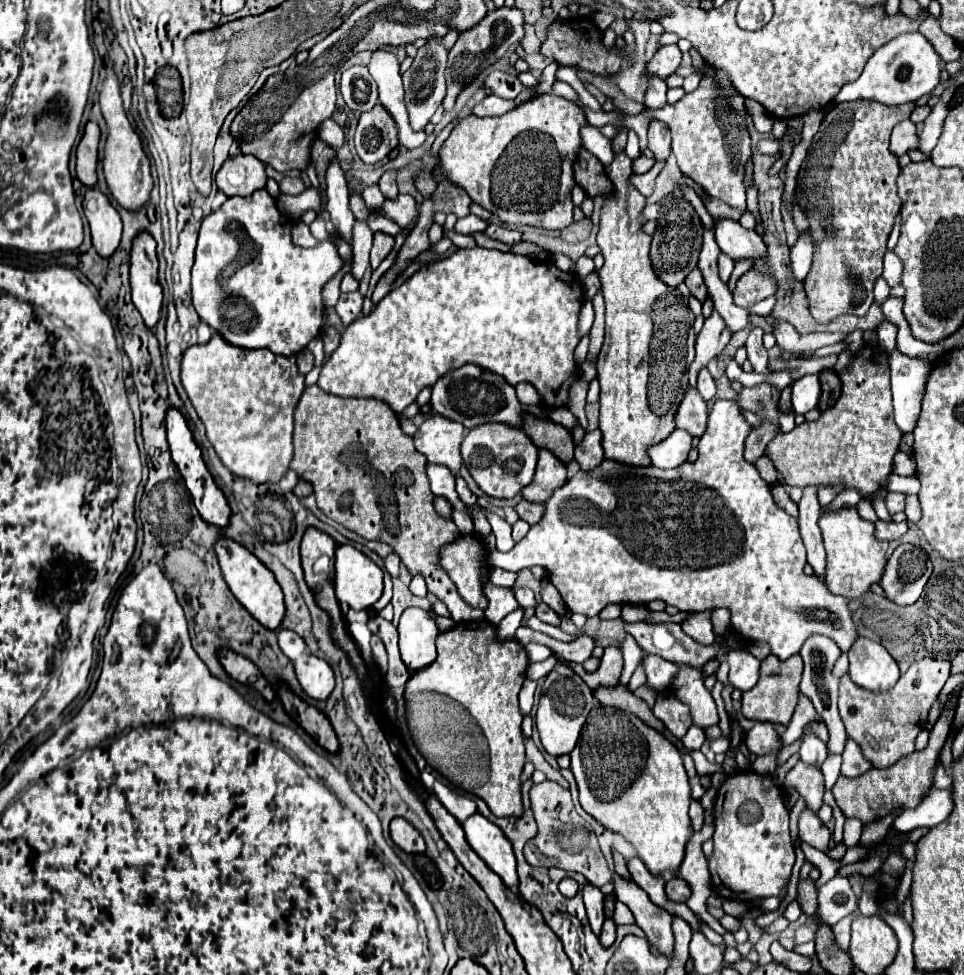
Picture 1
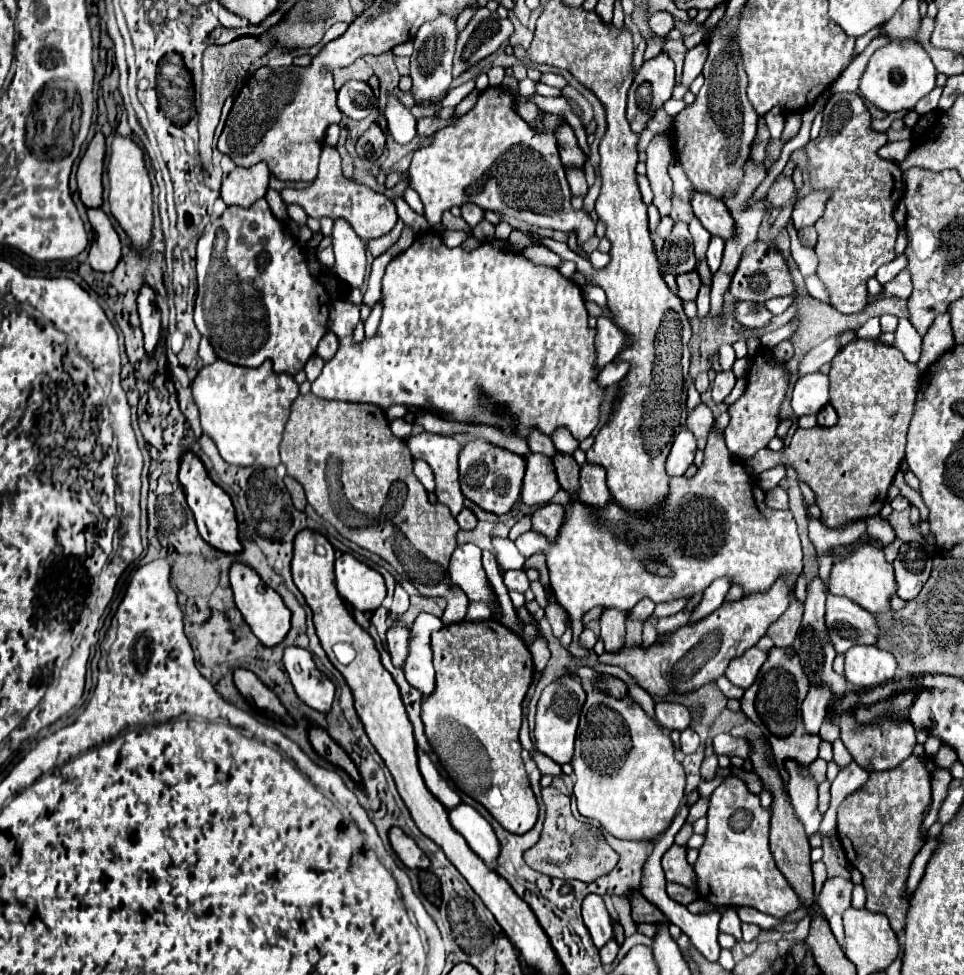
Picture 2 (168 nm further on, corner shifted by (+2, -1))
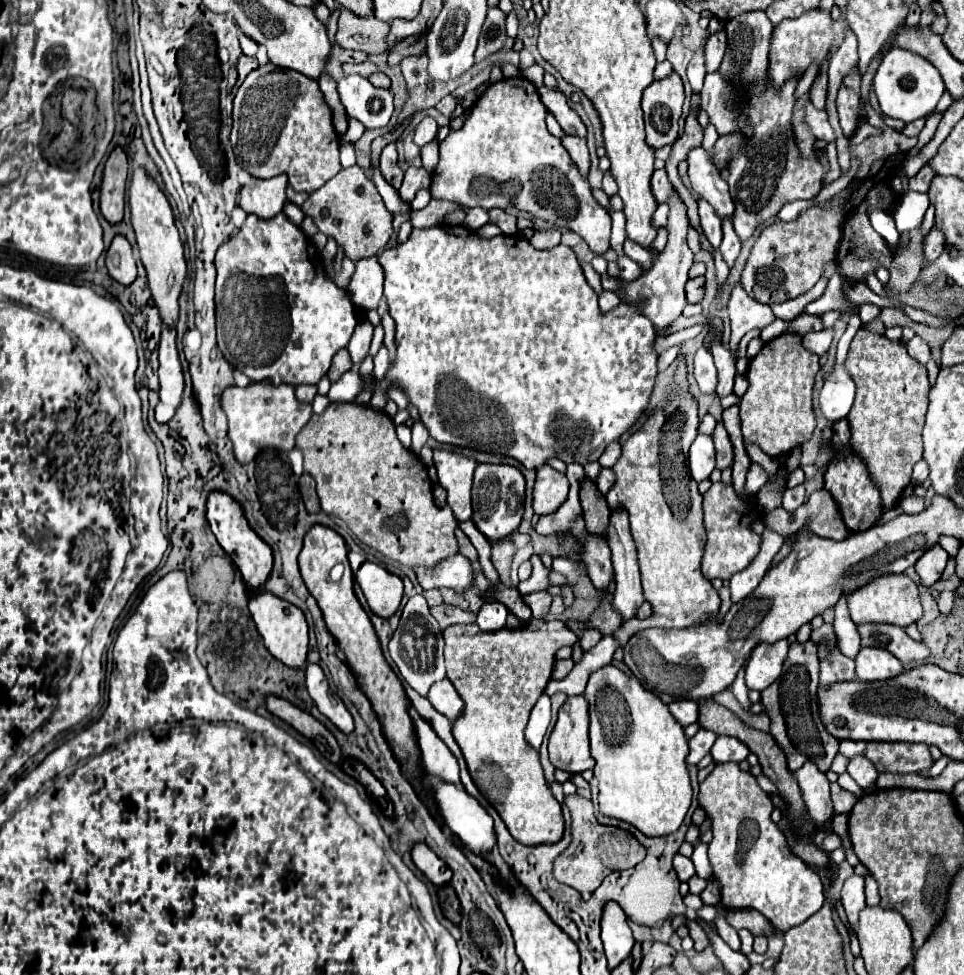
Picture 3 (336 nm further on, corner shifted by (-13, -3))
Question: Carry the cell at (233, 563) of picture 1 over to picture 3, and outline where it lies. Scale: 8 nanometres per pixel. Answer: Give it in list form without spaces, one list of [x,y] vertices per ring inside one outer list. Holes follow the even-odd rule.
[[[255,590],[249,596],[249,610],[257,624],[259,634],[263,636],[267,650],[275,658],[279,658],[283,664],[287,664],[291,668],[303,668],[305,658],[307,658],[307,644],[309,644],[309,638],[307,638],[309,628],[307,628],[303,610],[299,610],[291,602],[275,596],[273,592],[267,592],[267,590]]]

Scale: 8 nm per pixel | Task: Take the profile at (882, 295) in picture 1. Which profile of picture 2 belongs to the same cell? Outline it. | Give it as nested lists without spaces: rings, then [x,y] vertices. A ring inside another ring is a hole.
[[[900,254],[900,256],[896,256],[890,264],[882,266],[882,268],[876,272],[876,280],[878,280],[880,284],[886,284],[886,282],[890,282],[902,268],[906,268],[906,258]]]

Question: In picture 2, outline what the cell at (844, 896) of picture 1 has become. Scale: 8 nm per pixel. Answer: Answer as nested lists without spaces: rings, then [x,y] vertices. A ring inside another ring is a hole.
[[[830,878],[824,882],[818,904],[826,914],[826,920],[840,944],[844,948],[844,928],[842,928],[842,914],[850,908],[850,894],[854,884],[846,878]]]

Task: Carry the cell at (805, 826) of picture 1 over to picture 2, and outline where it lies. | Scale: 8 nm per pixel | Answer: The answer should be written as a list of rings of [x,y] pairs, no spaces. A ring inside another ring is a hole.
[[[786,760],[786,772],[788,772],[788,796],[792,800],[794,812],[798,820],[804,824],[806,834],[812,836],[818,832],[822,814],[818,812],[818,792],[816,782],[808,776],[808,768],[802,764],[796,764],[796,760]]]

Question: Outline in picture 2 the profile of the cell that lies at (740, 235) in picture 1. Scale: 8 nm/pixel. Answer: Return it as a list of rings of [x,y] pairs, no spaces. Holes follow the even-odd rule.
[[[694,192],[690,200],[696,218],[702,222],[702,226],[710,232],[716,234],[724,240],[728,240],[734,234],[734,222],[732,216],[728,214],[728,208],[724,202],[708,192]]]

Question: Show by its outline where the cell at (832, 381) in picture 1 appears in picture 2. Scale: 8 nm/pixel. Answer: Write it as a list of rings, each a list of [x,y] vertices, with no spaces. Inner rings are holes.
[[[826,404],[826,406],[818,412],[818,426],[828,428],[828,426],[834,426],[834,424],[836,424],[836,412],[834,412],[834,408],[832,408],[830,404]]]

